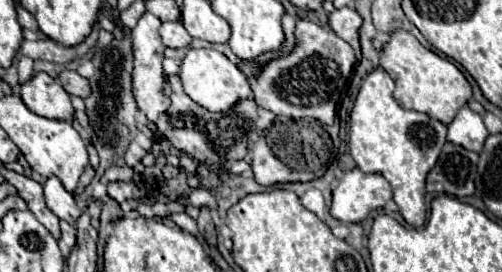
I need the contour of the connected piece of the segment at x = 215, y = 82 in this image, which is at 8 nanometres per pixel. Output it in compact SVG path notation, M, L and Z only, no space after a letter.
M193 48L193 50L189 50L183 58L183 62L181 62L179 78L183 82L185 94L209 112L231 110L237 100L249 98L253 94L247 80L245 80L245 74L233 62L229 62L225 54L221 54L213 48Z

